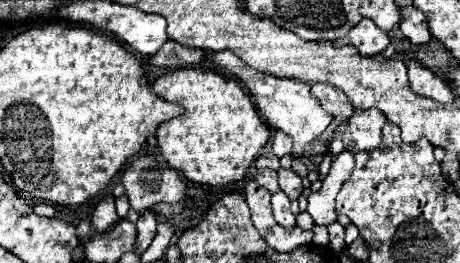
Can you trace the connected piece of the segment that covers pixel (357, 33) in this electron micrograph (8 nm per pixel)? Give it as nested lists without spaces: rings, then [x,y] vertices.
[[[363,18],[357,26],[351,28],[351,32],[339,40],[333,42],[333,46],[345,46],[345,44],[353,44],[359,54],[363,56],[375,56],[379,52],[383,52],[389,46],[391,38],[385,30],[381,30],[377,24],[373,24],[373,20]]]

